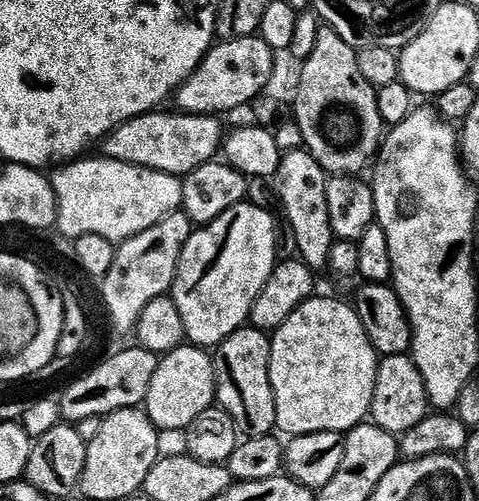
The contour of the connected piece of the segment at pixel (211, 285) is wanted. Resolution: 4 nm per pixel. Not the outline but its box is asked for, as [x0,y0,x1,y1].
[169,200,276,348]

